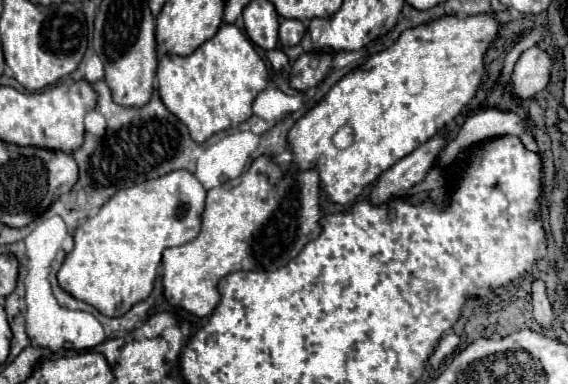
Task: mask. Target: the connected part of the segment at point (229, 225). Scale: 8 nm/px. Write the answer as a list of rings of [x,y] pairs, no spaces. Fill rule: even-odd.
[[[258,157],[252,161],[246,173],[240,177],[222,183],[216,189],[208,191],[206,209],[202,213],[202,231],[196,239],[180,245],[170,247],[164,251],[164,273],[162,285],[166,297],[178,301],[178,307],[190,315],[206,317],[212,313],[216,303],[220,301],[220,293],[216,289],[220,277],[246,269],[246,271],[272,271],[276,267],[284,267],[300,249],[320,233],[320,179],[316,171],[304,171],[288,175],[270,157]]]

